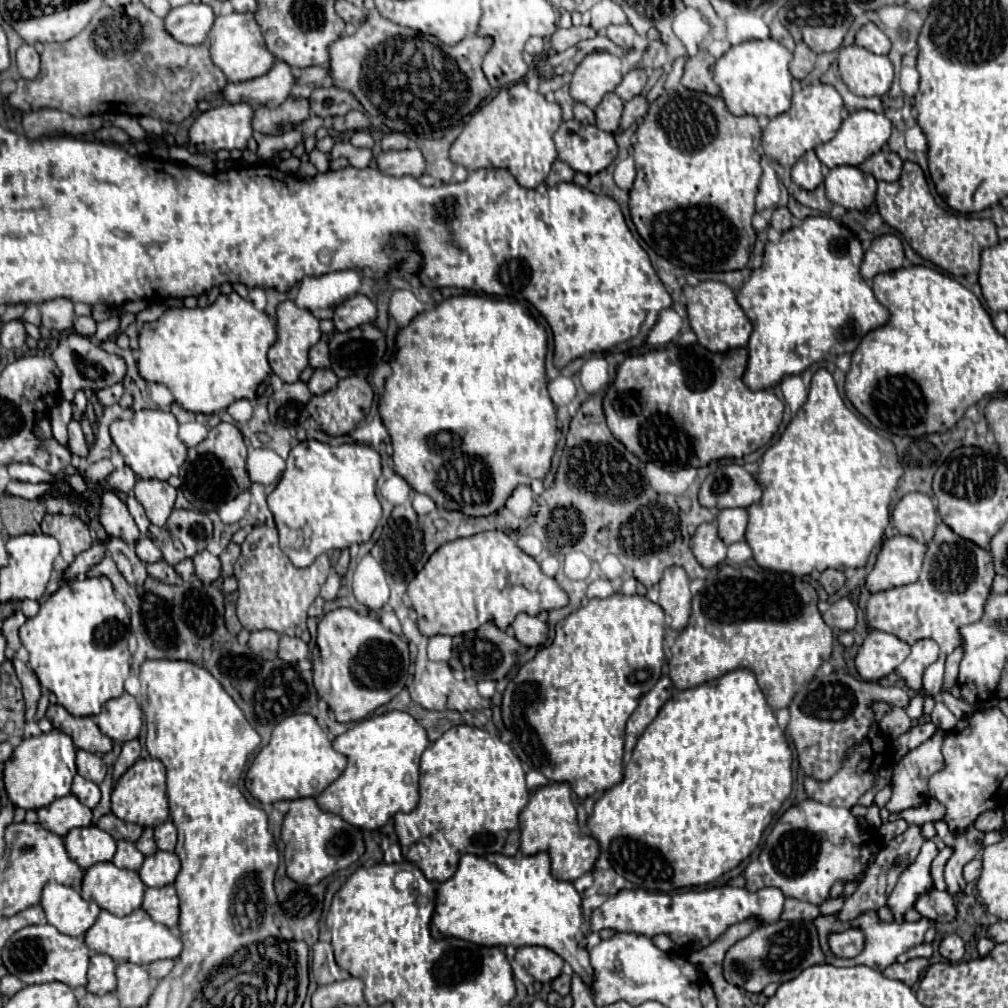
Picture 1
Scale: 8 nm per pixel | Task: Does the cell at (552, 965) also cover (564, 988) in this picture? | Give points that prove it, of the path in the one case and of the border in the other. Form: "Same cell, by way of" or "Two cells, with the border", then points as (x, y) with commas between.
Two cells, with the border (548, 985), (552, 980), (554, 980), (554, 978), (557, 978), (562, 973), (562, 968), (565, 966), (565, 963)

